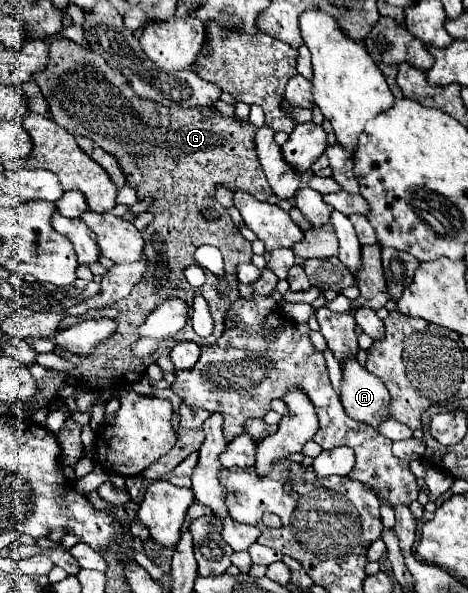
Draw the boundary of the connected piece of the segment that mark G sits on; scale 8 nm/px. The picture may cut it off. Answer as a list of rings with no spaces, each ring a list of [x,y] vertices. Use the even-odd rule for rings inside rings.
[[[60,37],[60,39],[52,39],[50,43],[50,53],[48,53],[48,65],[42,73],[36,73],[34,75],[34,81],[38,83],[38,87],[42,89],[42,95],[46,97],[48,105],[50,105],[50,111],[52,111],[52,117],[54,121],[68,129],[72,135],[84,135],[88,139],[92,139],[98,147],[102,147],[104,151],[112,153],[118,157],[120,161],[120,167],[122,171],[126,173],[126,181],[130,185],[136,185],[138,187],[138,199],[144,199],[144,197],[152,197],[154,203],[150,207],[150,211],[154,213],[154,221],[146,225],[146,229],[142,231],[142,237],[146,241],[144,245],[144,255],[150,259],[150,267],[148,271],[144,273],[144,277],[140,279],[138,285],[134,285],[134,289],[130,291],[130,295],[114,305],[108,305],[106,309],[98,309],[96,317],[110,317],[114,321],[118,321],[118,331],[112,339],[100,343],[94,351],[94,355],[88,355],[88,357],[82,357],[82,355],[72,355],[72,353],[64,353],[62,347],[56,347],[56,355],[68,359],[74,363],[74,371],[68,373],[68,377],[72,377],[72,383],[86,383],[90,389],[116,389],[116,387],[122,387],[122,385],[128,385],[128,383],[134,383],[138,381],[146,367],[150,363],[156,361],[156,357],[132,357],[132,349],[130,345],[134,343],[136,339],[136,327],[144,321],[144,317],[158,305],[162,303],[164,299],[168,297],[180,297],[184,299],[186,303],[192,303],[192,297],[196,293],[204,295],[208,305],[210,305],[210,313],[212,313],[212,319],[214,319],[214,333],[206,339],[198,337],[192,329],[190,323],[186,323],[186,327],[174,335],[174,337],[168,337],[168,341],[160,341],[158,345],[158,355],[168,355],[170,349],[174,347],[176,341],[194,341],[198,345],[210,345],[214,341],[220,339],[222,331],[224,331],[224,315],[226,315],[226,309],[236,301],[238,295],[238,289],[236,289],[236,267],[240,263],[246,263],[252,259],[252,245],[250,241],[246,241],[240,231],[236,229],[236,225],[231,220],[228,211],[222,205],[218,203],[208,203],[212,201],[214,197],[210,197],[214,193],[214,187],[216,185],[226,185],[228,189],[232,191],[238,191],[238,189],[244,189],[248,193],[252,193],[256,199],[268,199],[272,195],[272,187],[268,185],[268,179],[262,171],[262,165],[258,161],[258,155],[256,155],[256,143],[254,143],[254,137],[256,137],[256,127],[250,123],[250,121],[240,121],[236,117],[222,117],[220,111],[214,107],[214,109],[182,109],[182,107],[162,107],[158,103],[152,103],[152,101],[146,101],[146,99],[140,99],[132,89],[130,89],[130,83],[126,81],[126,77],[108,67],[108,63],[98,55],[98,53],[92,53],[90,49],[84,49],[80,45],[76,45],[74,41],[66,39],[66,37]],[[204,209],[214,209],[218,213],[218,219],[206,219],[202,215]],[[200,245],[214,245],[222,251],[222,257],[224,257],[224,279],[228,283],[228,295],[222,297],[220,291],[218,291],[218,279],[214,275],[208,275],[206,277],[206,283],[204,283],[204,289],[194,289],[186,279],[184,279],[184,269],[188,265],[194,265],[194,251],[200,247]]]

